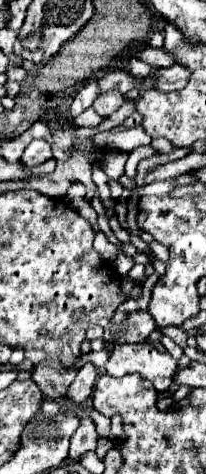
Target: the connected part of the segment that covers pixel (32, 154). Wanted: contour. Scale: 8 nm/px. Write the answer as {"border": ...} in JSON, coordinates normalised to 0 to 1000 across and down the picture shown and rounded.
{"border":[[[175,293],[155,297],[117,327],[107,327],[107,344],[136,348],[136,352],[165,352],[165,348],[194,348],[214,340],[252,335],[252,314],[243,314],[243,302],[233,297],[204,297],[204,293]]]}

